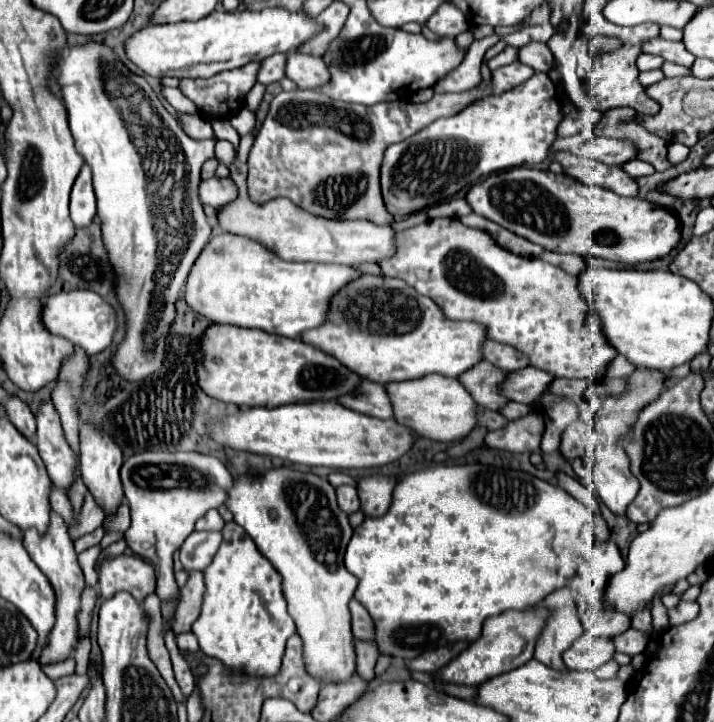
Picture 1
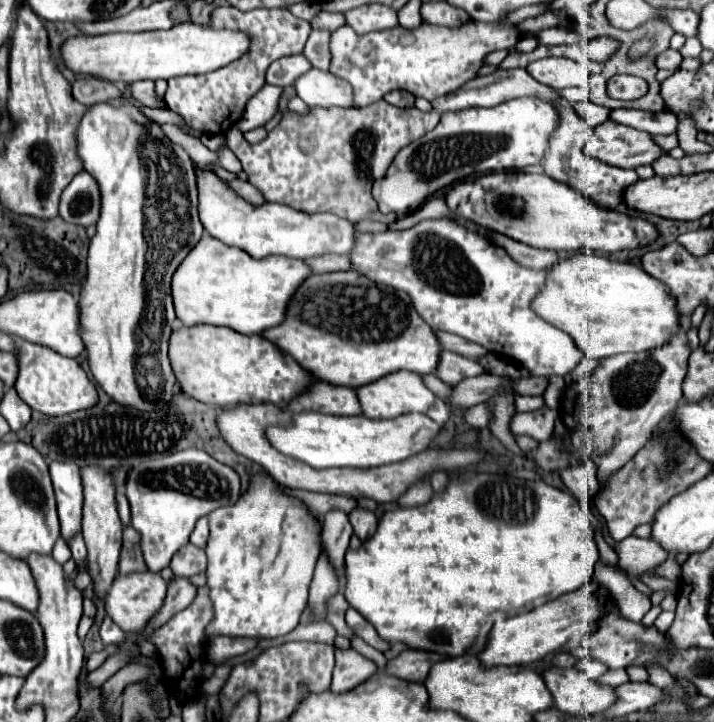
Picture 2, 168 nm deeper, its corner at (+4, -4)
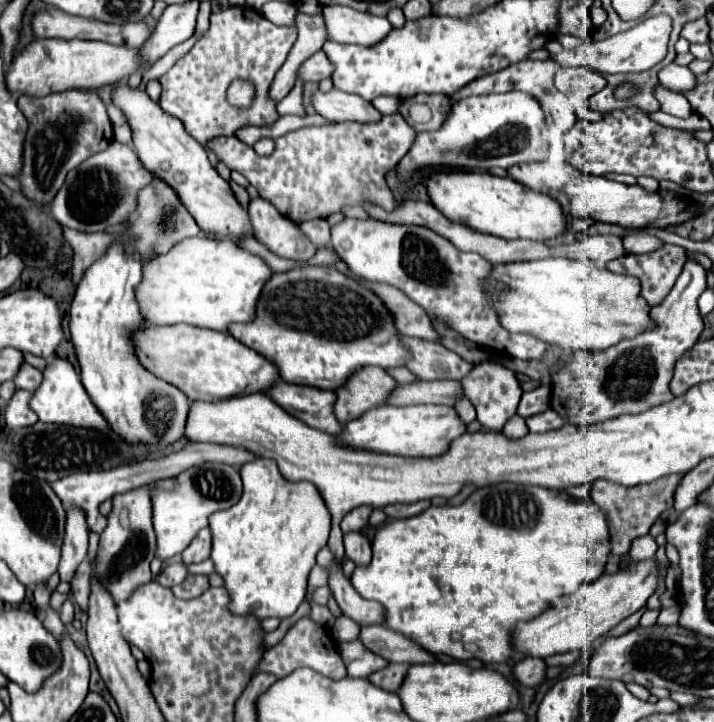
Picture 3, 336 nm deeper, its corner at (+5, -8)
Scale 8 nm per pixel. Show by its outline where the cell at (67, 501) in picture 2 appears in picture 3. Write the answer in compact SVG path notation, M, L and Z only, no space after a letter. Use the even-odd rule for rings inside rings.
M78 506L68 508L66 520L66 538L62 546L62 558L58 566L58 574L62 582L70 582L78 564L86 558L88 550L88 526L86 516Z

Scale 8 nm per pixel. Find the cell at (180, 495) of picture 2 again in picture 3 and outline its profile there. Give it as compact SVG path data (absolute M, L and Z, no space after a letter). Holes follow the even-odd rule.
M204 462L192 466L190 470L182 472L178 478L176 490L156 490L152 492L152 508L154 508L154 532L156 532L156 556L162 560L180 554L194 536L208 526L210 514L218 510L226 510L238 502L242 496L242 480L240 472L234 466L218 464L218 462Z

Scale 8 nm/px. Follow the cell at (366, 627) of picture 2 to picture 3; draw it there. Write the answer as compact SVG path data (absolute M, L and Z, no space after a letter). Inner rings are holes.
M384 624L364 626L360 632L360 642L366 644L372 652L384 656L390 662L404 662L404 664L432 664L438 658L412 642L410 638L402 636L386 628Z

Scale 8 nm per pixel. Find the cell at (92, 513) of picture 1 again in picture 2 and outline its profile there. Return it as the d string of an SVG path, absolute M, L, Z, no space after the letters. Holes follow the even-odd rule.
M77 532L69 540L69 548L71 548L71 554L73 554L73 558L75 558L77 564L81 564L87 558L87 546L85 546L85 540L83 540L83 534L81 532Z

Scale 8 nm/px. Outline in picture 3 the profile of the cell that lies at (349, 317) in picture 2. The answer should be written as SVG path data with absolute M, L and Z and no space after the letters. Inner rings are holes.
M300 266L272 274L258 296L254 320L230 324L228 334L258 354L264 354L264 358L276 366L282 380L322 390L336 390L362 366L404 366L408 358L400 344L400 332L396 330L386 306L382 306L382 300L330 266Z

